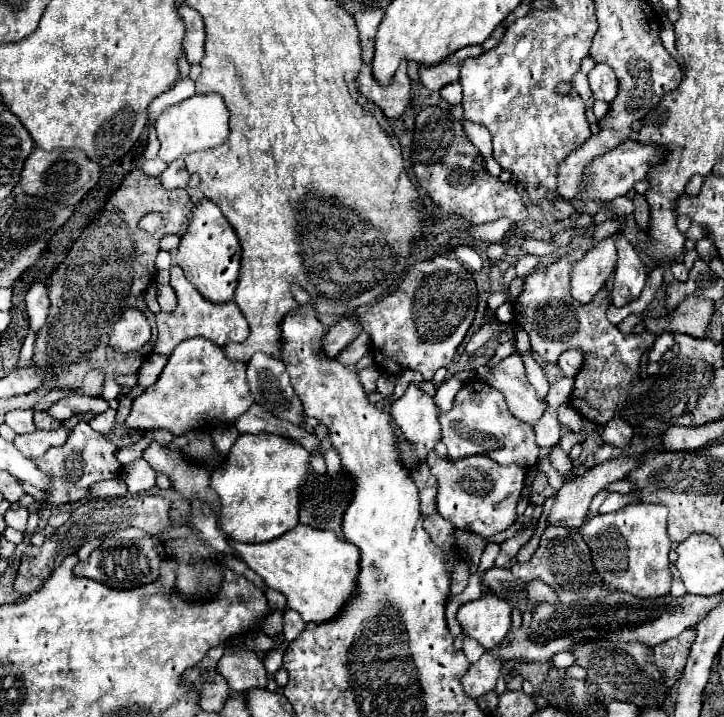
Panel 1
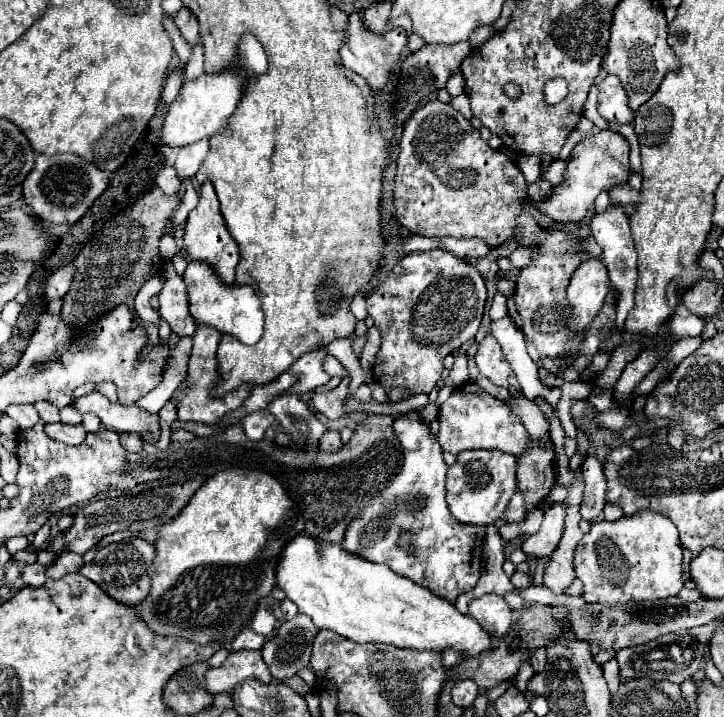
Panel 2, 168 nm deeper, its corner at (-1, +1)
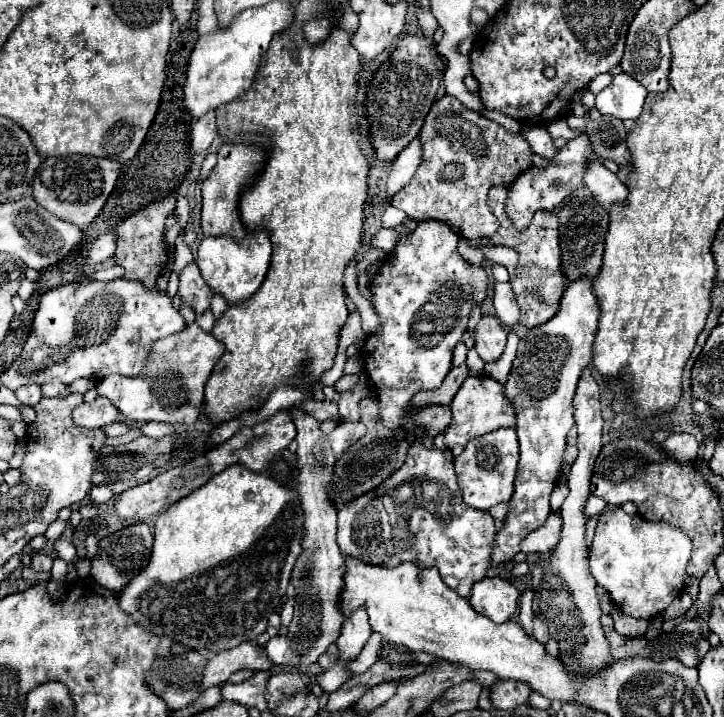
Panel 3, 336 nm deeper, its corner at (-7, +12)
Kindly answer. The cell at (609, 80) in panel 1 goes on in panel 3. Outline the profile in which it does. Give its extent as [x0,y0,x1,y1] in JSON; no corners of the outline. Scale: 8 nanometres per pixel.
[596,74,646,120]

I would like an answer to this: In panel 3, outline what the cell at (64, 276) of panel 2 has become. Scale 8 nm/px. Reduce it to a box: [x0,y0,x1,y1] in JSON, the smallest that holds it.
[84,232,116,272]

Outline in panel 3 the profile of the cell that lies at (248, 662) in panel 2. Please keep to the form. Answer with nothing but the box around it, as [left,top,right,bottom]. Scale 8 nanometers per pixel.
[204,642,274,688]

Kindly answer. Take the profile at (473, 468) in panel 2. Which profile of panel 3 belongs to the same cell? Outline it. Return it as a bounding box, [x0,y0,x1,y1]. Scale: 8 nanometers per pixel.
[454,428,518,510]

